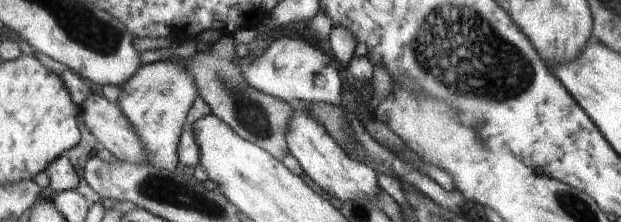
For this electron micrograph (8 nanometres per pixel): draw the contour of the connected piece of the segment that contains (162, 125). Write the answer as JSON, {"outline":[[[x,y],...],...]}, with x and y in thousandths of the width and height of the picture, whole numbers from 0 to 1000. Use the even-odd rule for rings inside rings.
{"outline":[[[251,275],[225,302],[213,356],[195,392],[196,423],[187,459],[227,608],[237,662],[235,734],[280,775],[290,698],[293,563],[319,437],[309,338],[290,279]]]}

